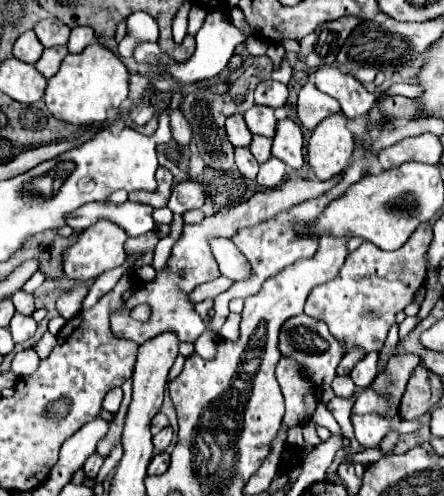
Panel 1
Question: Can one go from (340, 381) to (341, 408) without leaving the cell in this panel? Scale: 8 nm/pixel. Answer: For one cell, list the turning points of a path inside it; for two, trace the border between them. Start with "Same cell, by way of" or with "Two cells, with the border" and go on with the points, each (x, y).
Two cells, with the border (333, 395), (347, 399), (352, 396), (352, 393), (356, 390), (356, 387)

